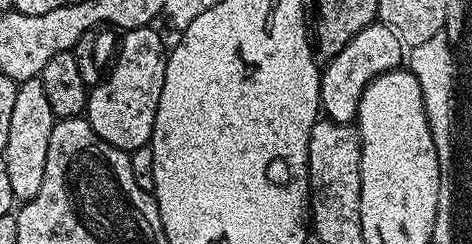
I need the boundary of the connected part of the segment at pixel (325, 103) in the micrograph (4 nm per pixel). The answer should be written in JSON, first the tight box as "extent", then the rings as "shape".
{"extent":[320,22,405,124],"shape":[[[373,22],[358,30],[358,34],[354,34],[354,38],[342,46],[340,53],[323,65],[320,74],[320,107],[323,115],[335,124],[352,124],[366,86],[370,86],[374,78],[401,67],[405,60],[405,45],[388,25]]]}

